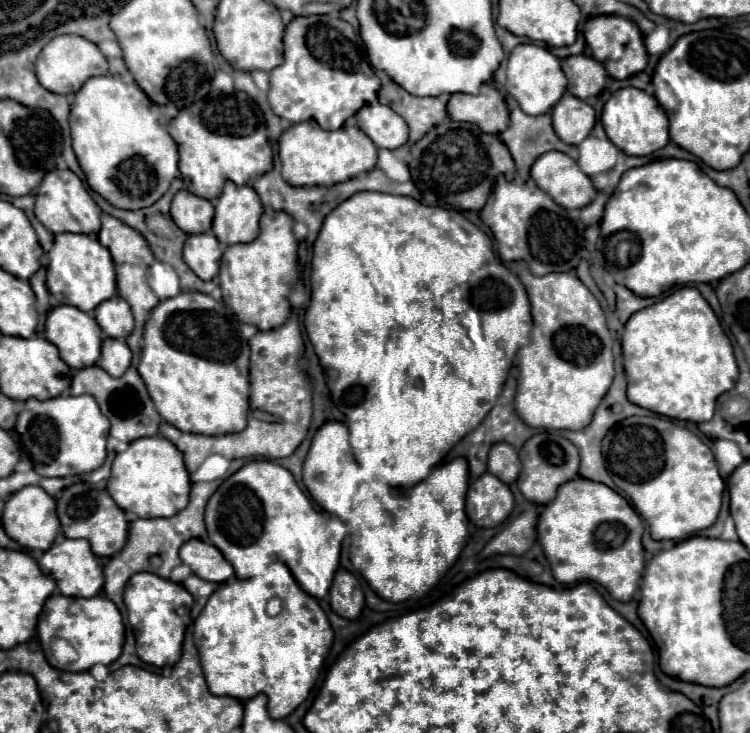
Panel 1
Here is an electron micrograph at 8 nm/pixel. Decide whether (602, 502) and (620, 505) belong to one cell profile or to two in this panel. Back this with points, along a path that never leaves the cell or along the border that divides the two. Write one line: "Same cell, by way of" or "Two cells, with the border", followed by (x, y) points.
Same cell, by way of (611, 502)

